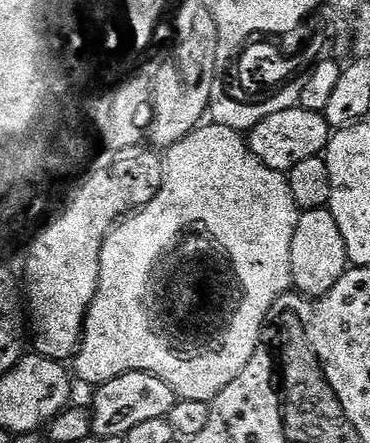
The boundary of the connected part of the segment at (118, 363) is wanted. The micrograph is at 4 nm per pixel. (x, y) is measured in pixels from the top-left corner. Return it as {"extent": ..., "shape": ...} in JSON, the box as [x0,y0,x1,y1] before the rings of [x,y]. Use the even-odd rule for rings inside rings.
{"extent":[71,123,302,403],"shape":[[[212,123],[202,124],[188,133],[181,141],[164,150],[165,174],[163,183],[151,199],[136,213],[124,218],[114,225],[103,243],[103,251],[99,259],[99,287],[95,299],[85,317],[85,331],[81,335],[81,347],[71,365],[75,370],[78,382],[86,381],[90,387],[96,387],[131,371],[154,373],[163,383],[175,391],[179,399],[199,399],[212,403],[215,395],[251,363],[251,355],[255,355],[255,347],[259,343],[261,328],[265,326],[267,311],[285,293],[290,292],[293,284],[291,275],[291,239],[295,239],[295,227],[299,223],[302,210],[297,208],[295,195],[291,195],[289,178],[277,169],[267,167],[249,150],[249,142],[238,130]]]}

